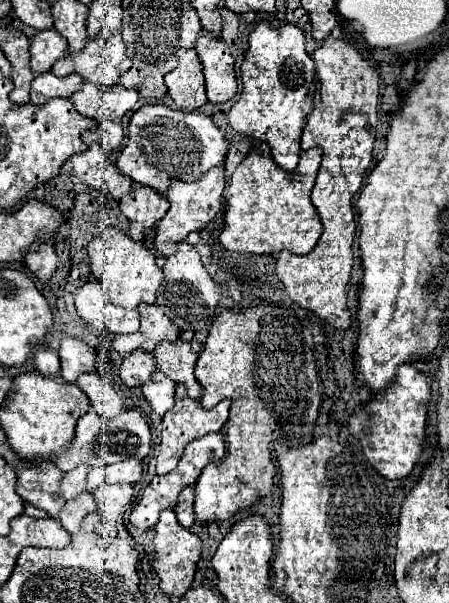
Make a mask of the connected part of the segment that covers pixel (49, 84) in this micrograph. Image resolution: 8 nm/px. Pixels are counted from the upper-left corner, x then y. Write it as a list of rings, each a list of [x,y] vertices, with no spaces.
[[[51,70],[37,74],[35,80],[31,82],[31,102],[43,104],[57,96],[69,98],[75,90],[79,90],[81,82],[83,82],[83,78],[79,74],[67,74],[63,78],[55,76]]]

